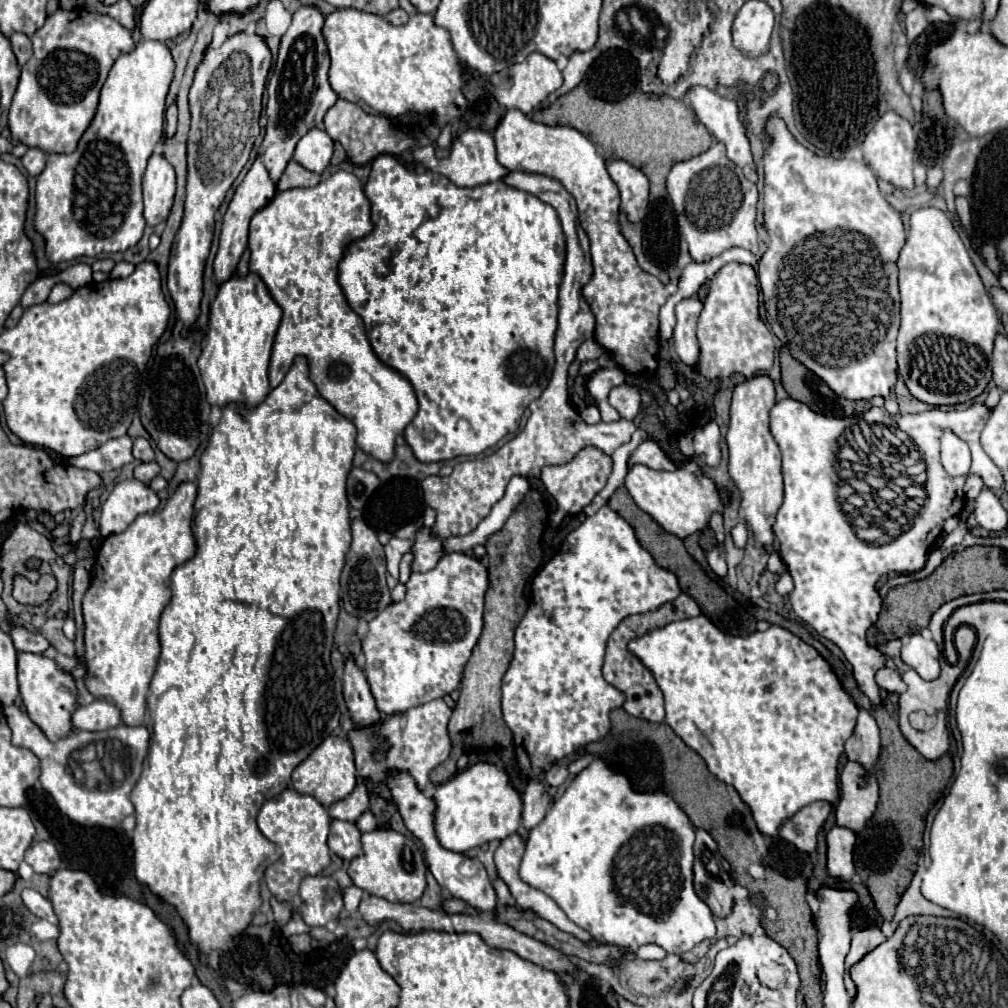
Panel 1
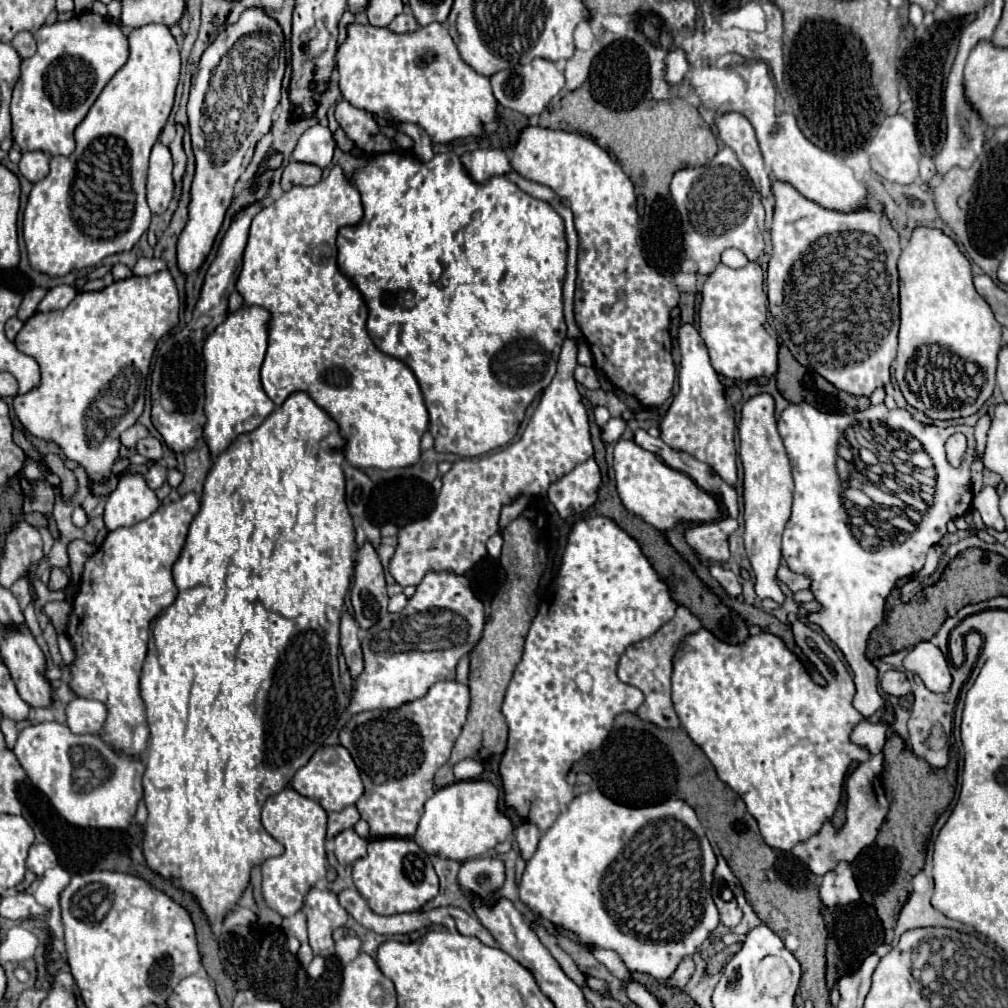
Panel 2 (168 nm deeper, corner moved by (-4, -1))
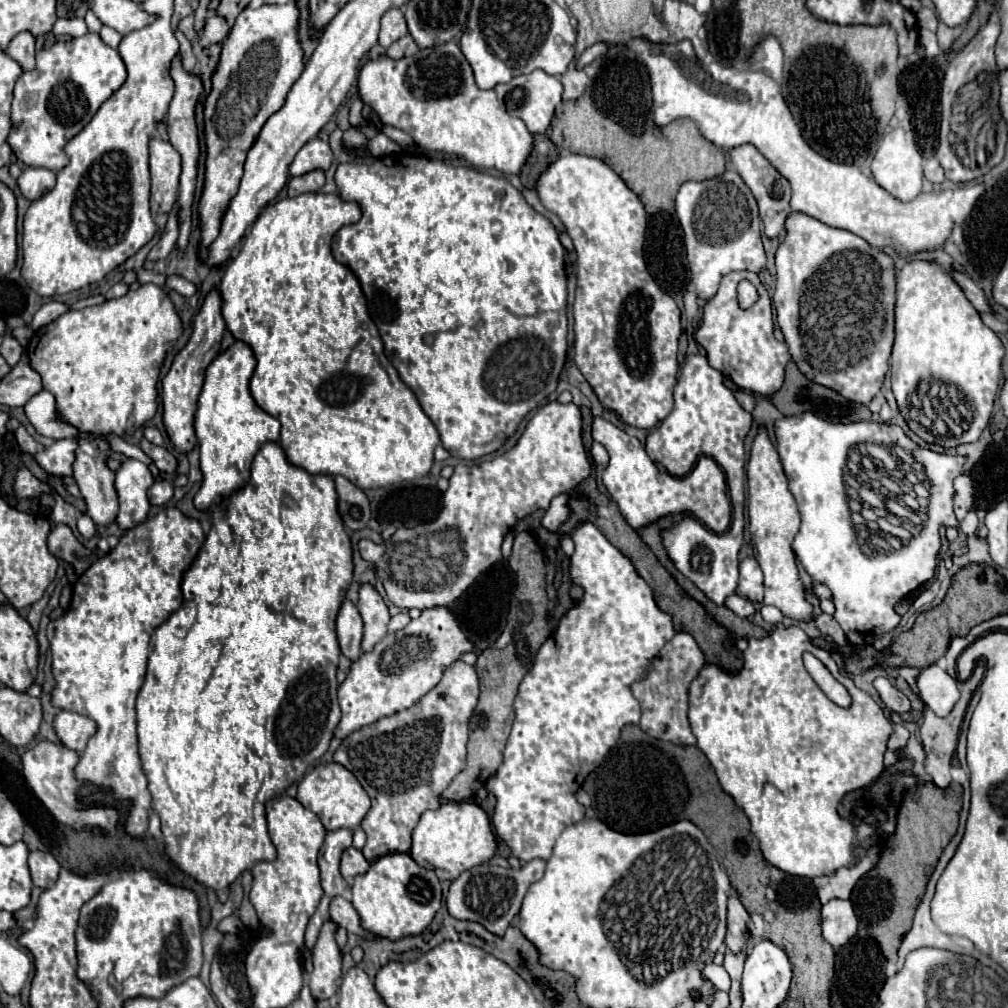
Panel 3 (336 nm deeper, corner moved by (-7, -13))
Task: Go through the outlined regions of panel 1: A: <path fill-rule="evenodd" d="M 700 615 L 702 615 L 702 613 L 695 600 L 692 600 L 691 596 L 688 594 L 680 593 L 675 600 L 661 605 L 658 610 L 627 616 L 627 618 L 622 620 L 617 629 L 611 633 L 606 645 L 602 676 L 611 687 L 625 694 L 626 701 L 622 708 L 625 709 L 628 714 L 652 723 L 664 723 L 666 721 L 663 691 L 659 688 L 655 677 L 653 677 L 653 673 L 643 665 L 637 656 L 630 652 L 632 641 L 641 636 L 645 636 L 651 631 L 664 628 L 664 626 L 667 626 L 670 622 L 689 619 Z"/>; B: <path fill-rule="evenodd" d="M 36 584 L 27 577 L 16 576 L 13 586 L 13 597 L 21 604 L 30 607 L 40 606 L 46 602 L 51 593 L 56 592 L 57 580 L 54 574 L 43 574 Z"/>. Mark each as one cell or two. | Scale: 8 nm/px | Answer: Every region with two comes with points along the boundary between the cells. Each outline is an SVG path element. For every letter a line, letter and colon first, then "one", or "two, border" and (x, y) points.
A: one
B: one

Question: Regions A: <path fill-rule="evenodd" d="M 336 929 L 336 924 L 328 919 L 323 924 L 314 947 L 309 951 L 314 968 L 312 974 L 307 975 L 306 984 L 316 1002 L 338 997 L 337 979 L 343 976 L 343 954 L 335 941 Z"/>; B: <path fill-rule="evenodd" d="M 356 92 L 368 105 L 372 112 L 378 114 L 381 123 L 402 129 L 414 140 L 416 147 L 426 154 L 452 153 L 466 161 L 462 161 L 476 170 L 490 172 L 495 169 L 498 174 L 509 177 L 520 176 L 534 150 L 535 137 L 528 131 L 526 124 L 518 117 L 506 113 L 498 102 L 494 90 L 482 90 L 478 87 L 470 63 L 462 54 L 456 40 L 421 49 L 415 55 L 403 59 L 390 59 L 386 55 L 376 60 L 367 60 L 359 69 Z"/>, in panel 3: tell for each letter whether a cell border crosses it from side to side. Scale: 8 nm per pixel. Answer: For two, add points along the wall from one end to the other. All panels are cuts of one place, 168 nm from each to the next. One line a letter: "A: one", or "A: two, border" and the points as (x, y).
A: one
B: one

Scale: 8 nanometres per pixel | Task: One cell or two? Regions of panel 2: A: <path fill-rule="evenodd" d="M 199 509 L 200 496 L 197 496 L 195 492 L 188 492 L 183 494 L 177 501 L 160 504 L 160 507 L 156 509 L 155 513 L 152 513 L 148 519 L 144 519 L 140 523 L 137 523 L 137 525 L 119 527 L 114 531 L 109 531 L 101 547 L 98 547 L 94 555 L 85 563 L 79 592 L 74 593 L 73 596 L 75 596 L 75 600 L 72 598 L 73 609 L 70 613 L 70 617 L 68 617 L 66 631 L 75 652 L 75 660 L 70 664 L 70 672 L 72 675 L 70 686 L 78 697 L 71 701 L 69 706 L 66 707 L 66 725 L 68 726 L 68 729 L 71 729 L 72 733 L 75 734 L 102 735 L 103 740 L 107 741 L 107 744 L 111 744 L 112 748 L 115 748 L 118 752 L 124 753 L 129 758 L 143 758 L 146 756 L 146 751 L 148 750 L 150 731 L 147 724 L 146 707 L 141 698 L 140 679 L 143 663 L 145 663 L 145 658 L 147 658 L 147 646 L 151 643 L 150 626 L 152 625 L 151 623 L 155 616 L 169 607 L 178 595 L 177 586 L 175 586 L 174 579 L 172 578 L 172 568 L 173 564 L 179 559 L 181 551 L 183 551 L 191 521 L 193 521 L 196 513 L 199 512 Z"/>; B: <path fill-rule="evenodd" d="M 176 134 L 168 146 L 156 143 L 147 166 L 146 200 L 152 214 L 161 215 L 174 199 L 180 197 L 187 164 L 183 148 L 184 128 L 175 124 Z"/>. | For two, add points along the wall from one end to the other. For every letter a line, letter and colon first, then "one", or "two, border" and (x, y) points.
A: two, border (78, 696), (99, 700), (106, 707), (107, 716), (103, 722), (101, 734)
B: two, border (168, 146), (173, 164), (173, 196), (175, 198)

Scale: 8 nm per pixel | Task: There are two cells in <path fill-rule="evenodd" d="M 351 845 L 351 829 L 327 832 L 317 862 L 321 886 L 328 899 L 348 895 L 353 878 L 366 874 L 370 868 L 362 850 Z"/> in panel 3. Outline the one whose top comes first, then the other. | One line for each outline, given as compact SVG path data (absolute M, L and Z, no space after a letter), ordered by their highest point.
M337 829L327 832L318 855L322 889L328 899L348 895L351 883L340 873L341 855L352 845L352 830Z
M351 847L343 851L341 855L340 873L345 880L352 882L354 877L366 874L370 864L361 849Z

